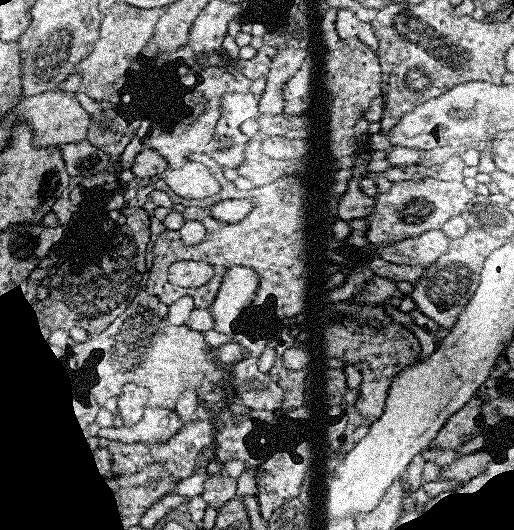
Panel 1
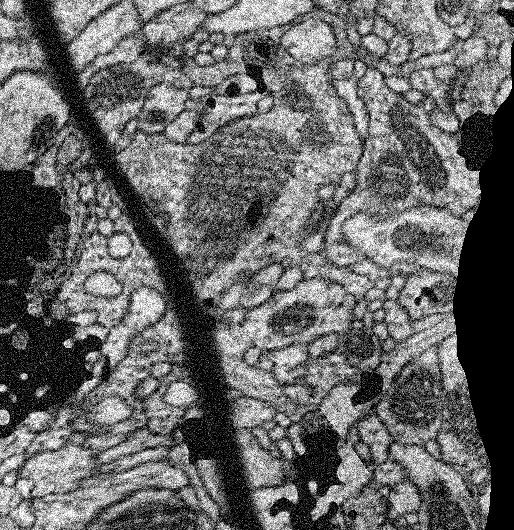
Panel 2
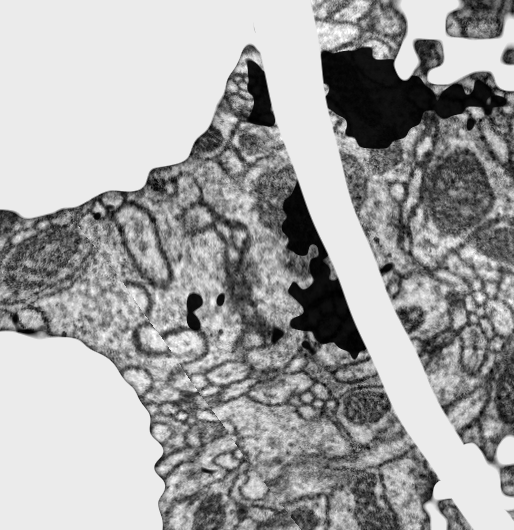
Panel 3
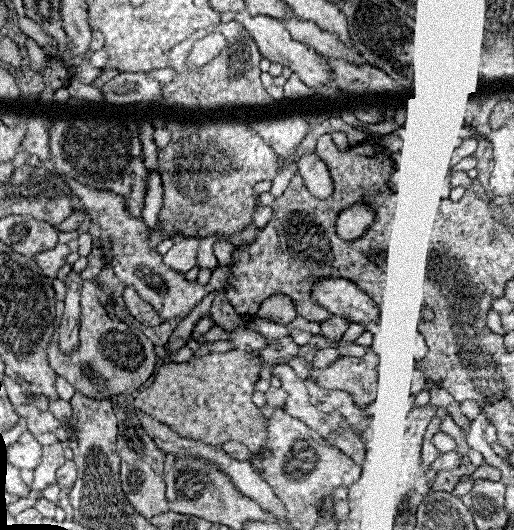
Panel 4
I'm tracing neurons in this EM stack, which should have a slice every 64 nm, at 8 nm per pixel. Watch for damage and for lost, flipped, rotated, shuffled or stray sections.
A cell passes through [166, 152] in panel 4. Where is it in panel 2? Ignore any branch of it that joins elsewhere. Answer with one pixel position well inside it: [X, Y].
[242, 191]

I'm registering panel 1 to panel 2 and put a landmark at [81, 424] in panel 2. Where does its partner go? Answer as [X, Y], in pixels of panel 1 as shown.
[241, 401]

